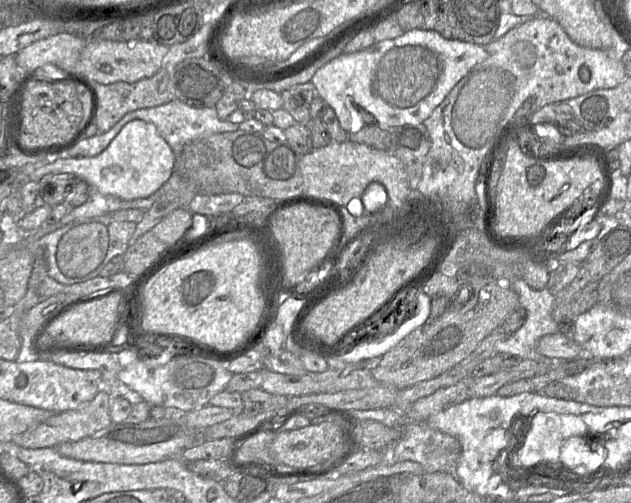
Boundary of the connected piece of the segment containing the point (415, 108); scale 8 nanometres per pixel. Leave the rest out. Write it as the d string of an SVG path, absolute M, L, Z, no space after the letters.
M417 28L405 31L397 38L375 42L364 50L340 54L319 68L311 82L315 85L318 96L335 110L340 125L348 133L355 133L367 124L391 128L423 123L453 87L487 57L488 53L483 46L447 39L437 31Z

